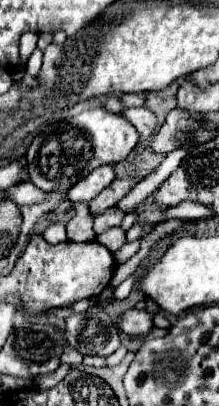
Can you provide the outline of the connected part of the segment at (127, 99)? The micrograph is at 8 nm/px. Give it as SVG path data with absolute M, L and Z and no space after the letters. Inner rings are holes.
M147 92L137 93L137 94L123 94L121 101L125 107L140 107L145 105L145 97Z

